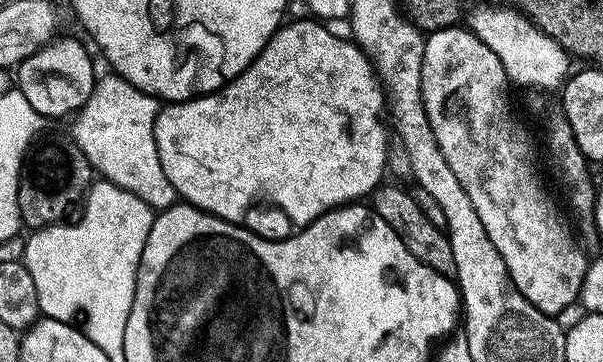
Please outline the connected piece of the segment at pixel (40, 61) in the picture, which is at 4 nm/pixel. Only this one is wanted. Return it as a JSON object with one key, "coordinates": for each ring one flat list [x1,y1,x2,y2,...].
{"coordinates":[[62,38,53,41,45,50,39,50,34,57,18,67,18,90,25,94,30,105,45,120,64,118,67,114,72,116,80,112,92,98,98,83,96,62,91,52,72,38]]}

